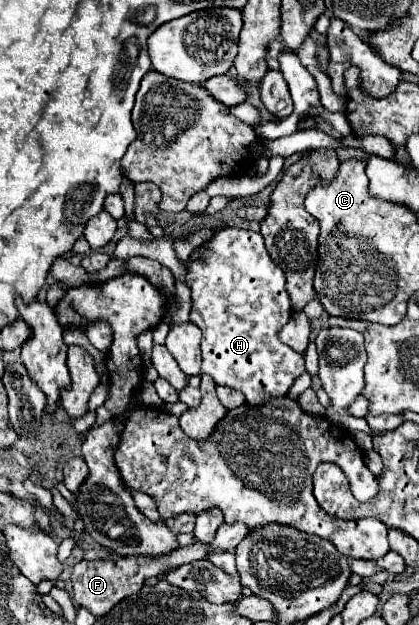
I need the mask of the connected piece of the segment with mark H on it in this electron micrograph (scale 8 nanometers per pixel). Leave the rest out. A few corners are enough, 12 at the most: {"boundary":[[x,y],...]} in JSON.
{"boundary":[[221,228],[187,262],[201,374],[247,404],[305,372],[285,274]]}

